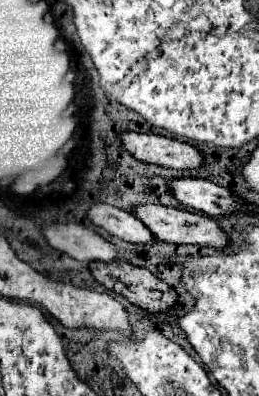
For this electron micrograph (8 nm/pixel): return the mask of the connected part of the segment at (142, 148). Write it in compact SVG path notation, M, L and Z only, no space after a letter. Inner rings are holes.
M123 133L121 141L131 155L145 163L169 169L199 169L203 165L203 153L179 139L155 133Z

